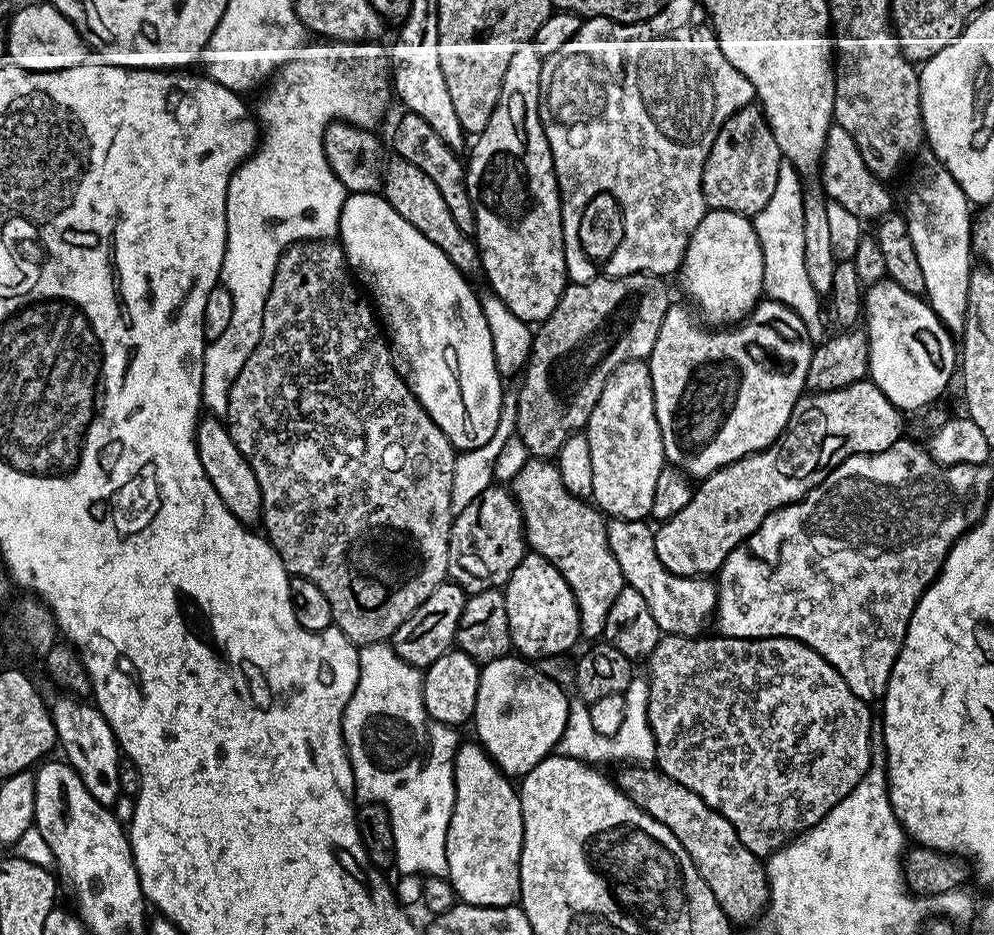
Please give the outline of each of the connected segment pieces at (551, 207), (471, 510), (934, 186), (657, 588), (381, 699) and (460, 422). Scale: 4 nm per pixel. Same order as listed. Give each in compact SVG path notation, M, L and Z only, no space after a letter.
M535 43L520 44L518 50L514 50L514 58L510 58L510 66L506 66L506 78L502 78L498 106L494 106L494 114L490 114L486 130L475 137L476 145L472 148L472 157L467 157L466 160L468 193L476 219L474 239L480 249L482 276L488 279L488 284L492 287L489 289L496 297L529 326L539 325L555 310L569 283L562 234L560 191L556 185L550 146L544 133L542 77L545 72L545 61Z
M489 486L470 502L470 506L453 515L448 535L447 579L465 593L503 589L525 555L524 519L515 496L507 487Z
M931 154L925 156L925 160L917 166L916 173L912 176L912 185L908 188L908 212L906 211L908 233L910 242L914 242L914 254L918 254L918 263L922 265L922 279L926 281L924 296L928 305L949 332L960 334L963 333L966 322L966 298L970 294L970 274L974 267L972 246L974 212L966 194L952 175L944 169L944 165Z
M615 518L607 521L608 541L610 550L614 558L618 558L618 566L622 566L622 574L627 587L638 590L642 598L646 598L646 606L650 606L650 614L654 614L654 622L658 622L661 633L669 636L699 636L705 631L704 627L709 627L716 611L716 589L715 583L711 584L711 579L701 578L699 576L676 576L658 558L654 550L656 541L655 531L647 528L644 520L617 520Z
M391 643L365 644L359 653L360 677L344 711L344 747L348 749L348 761L352 764L355 795L364 802L383 804L390 814L396 843L395 867L400 868L401 873L447 877L446 834L456 801L452 759L458 747L457 729L428 719L421 669L398 658Z
M353 192L345 195L340 215L338 243L344 248L344 259L348 261L348 267L353 277L363 285L366 292L366 287L368 287L367 295L374 301L375 307L382 317L382 324L386 329L386 336L394 353L398 374L408 383L409 388L418 398L418 402L428 411L430 418L442 430L442 434L446 434L446 438L452 443L453 448L467 450L486 446L486 442L496 440L495 427L502 423L500 411L504 408L504 388L500 385L503 384L502 378L498 374L494 362L494 346L490 342L490 326L484 317L481 297L479 295L476 297L472 293L472 288L468 285L471 283L466 279L464 273L454 267L450 258L446 258L446 254L442 254L442 250L438 250L438 246L434 246L434 242L430 242L430 238L418 234L418 230L414 230L414 226L410 226L410 222L406 222L406 218L402 218L398 214L398 210L394 210L394 206L390 206L390 202L384 200L383 195L375 192Z

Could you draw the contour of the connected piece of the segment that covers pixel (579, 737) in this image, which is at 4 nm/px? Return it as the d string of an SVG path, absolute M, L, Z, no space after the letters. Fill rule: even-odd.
M633 678L630 682L630 686L627 690L625 690L624 694L624 701L626 702L626 718L622 718L622 727L618 730L618 734L614 734L612 737L609 737L607 740L593 740L594 742L591 742L590 739L588 739L588 736L590 737L590 729L588 727L588 707L585 704L585 702L579 698L574 698L569 701L569 709L568 709L568 722L566 726L566 730L563 732L562 738L559 740L559 742L556 744L556 747L554 749L555 755L562 756L562 757L572 757L575 760L582 760L587 763L595 764L595 765L602 765L604 766L604 763L606 762L614 762L616 760L624 760L620 762L627 762L629 765L632 766L648 766L655 761L656 758L656 743L654 742L654 734L650 730L650 722L648 721L648 682L647 679L644 678Z

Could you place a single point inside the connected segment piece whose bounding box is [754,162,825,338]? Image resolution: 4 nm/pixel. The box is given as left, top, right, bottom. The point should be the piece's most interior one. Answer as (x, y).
(780, 224)

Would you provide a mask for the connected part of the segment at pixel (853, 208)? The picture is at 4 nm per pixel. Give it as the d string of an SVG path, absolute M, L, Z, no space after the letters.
M835 126L828 132L826 138L824 158L820 162L820 183L824 185L825 197L833 205L836 203L838 207L845 208L852 216L861 216L864 220L879 222L893 211L892 196L888 193L889 185L879 180L868 169L866 162L862 162L862 154L854 138L850 138L846 130Z

